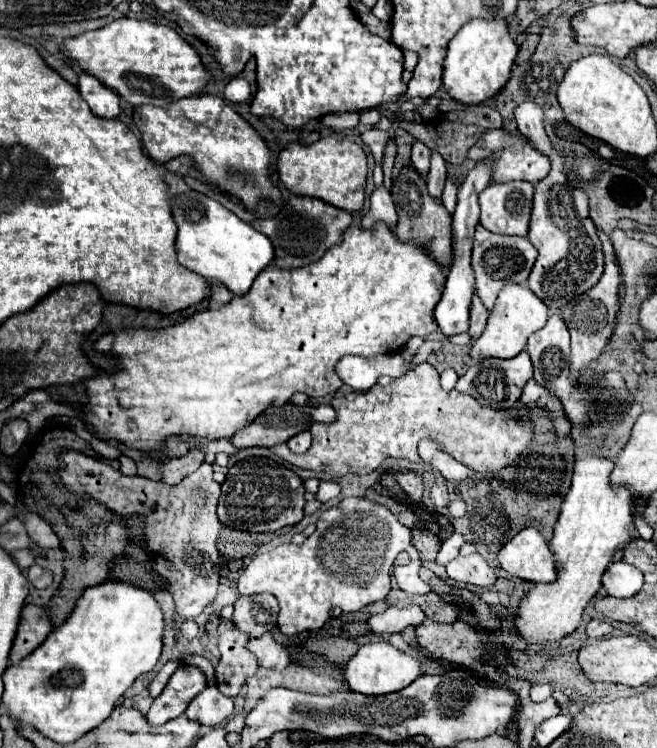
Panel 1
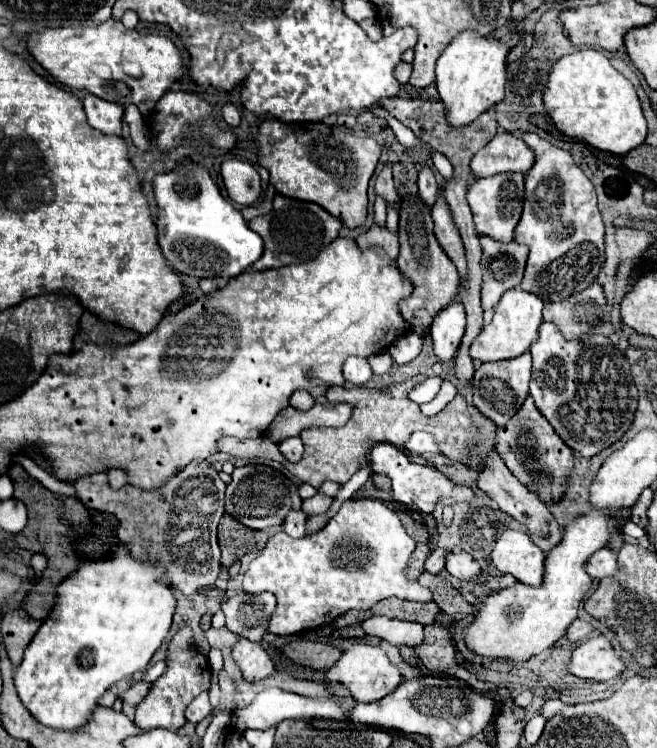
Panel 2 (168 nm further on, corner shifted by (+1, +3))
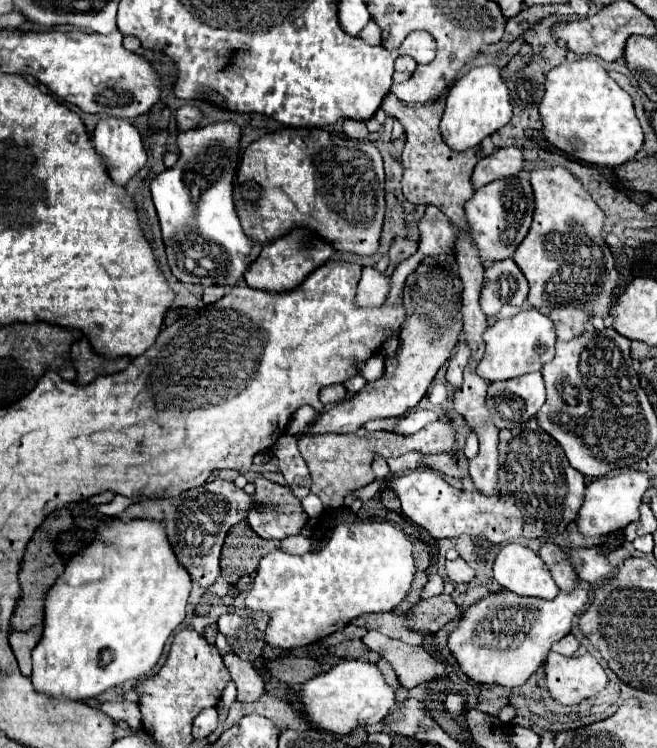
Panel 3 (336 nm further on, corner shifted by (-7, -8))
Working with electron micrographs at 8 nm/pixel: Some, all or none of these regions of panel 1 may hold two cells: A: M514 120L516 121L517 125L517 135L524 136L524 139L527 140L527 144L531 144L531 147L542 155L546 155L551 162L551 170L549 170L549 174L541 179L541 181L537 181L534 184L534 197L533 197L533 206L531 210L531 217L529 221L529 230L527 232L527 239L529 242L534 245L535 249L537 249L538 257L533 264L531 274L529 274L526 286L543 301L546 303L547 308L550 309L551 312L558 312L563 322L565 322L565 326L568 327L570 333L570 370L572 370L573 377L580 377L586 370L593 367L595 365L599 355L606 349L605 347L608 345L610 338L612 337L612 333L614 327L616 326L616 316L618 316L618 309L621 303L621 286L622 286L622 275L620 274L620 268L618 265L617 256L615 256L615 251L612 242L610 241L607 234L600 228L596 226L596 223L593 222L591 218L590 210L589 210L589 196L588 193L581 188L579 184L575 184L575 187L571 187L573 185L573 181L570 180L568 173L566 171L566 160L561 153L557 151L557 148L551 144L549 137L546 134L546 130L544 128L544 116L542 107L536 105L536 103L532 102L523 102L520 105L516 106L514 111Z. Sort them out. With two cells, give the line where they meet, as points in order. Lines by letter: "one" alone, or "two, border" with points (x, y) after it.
A: two, border (598, 228), (597, 233), (603, 254), (602, 272), (593, 286), (567, 302), (557, 311)

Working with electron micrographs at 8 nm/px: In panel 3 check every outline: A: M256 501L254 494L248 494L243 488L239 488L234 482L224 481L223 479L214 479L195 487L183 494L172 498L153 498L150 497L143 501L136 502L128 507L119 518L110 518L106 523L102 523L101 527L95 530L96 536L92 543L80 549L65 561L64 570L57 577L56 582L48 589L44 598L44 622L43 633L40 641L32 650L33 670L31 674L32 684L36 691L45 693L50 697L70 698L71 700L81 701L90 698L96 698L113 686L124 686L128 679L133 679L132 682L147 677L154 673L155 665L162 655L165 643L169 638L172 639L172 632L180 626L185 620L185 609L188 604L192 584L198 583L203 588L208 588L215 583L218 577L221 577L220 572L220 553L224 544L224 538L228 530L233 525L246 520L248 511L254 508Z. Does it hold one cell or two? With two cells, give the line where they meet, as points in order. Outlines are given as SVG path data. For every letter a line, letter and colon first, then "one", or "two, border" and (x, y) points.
A: two, border (118, 518), (152, 518), (161, 522), (177, 560), (193, 581)

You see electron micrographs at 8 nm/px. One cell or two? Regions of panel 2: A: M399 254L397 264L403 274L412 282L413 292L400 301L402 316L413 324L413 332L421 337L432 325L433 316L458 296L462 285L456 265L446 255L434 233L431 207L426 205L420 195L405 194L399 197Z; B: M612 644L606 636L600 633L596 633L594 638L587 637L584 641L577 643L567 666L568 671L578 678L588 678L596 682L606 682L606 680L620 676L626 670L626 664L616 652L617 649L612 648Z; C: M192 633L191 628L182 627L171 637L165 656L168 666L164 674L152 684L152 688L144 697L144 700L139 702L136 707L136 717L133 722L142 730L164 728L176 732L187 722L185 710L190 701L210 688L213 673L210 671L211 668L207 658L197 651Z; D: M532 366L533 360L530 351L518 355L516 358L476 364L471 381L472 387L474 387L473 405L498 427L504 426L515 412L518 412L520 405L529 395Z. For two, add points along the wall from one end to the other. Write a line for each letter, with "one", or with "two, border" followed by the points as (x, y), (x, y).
A: one
B: one
C: one
D: one

